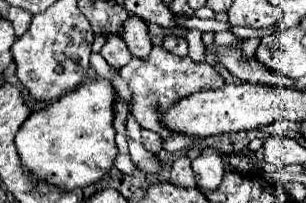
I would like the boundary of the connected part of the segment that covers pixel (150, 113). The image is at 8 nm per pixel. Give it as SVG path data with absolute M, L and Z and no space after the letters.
M153 46L151 54L143 58L133 58L119 70L121 78L129 84L131 90L131 114L139 126L157 132L161 138L173 136L169 128L163 124L163 114L179 100L187 98L189 94L201 90L217 90L225 84L225 80L215 72L213 66L207 62L193 62L189 56L175 56L173 52L165 50L163 46Z

